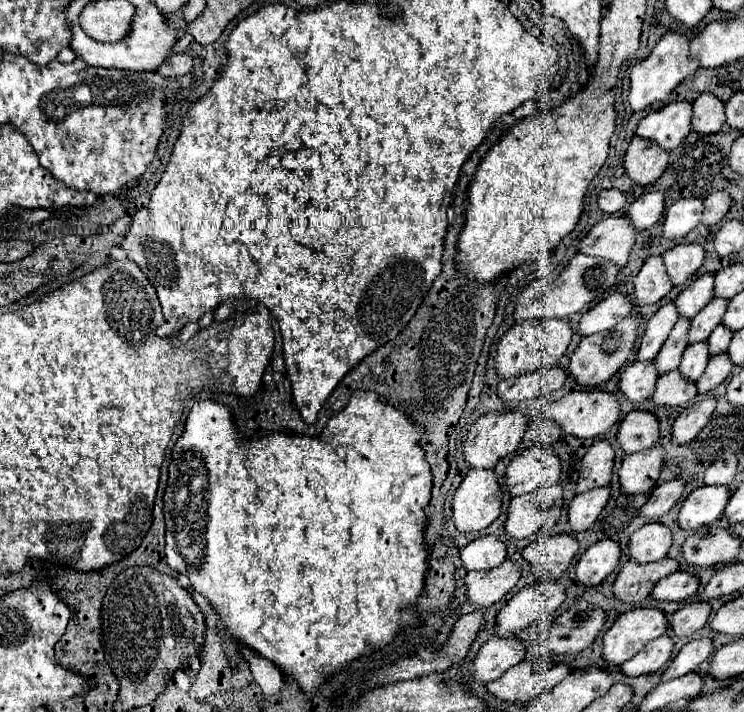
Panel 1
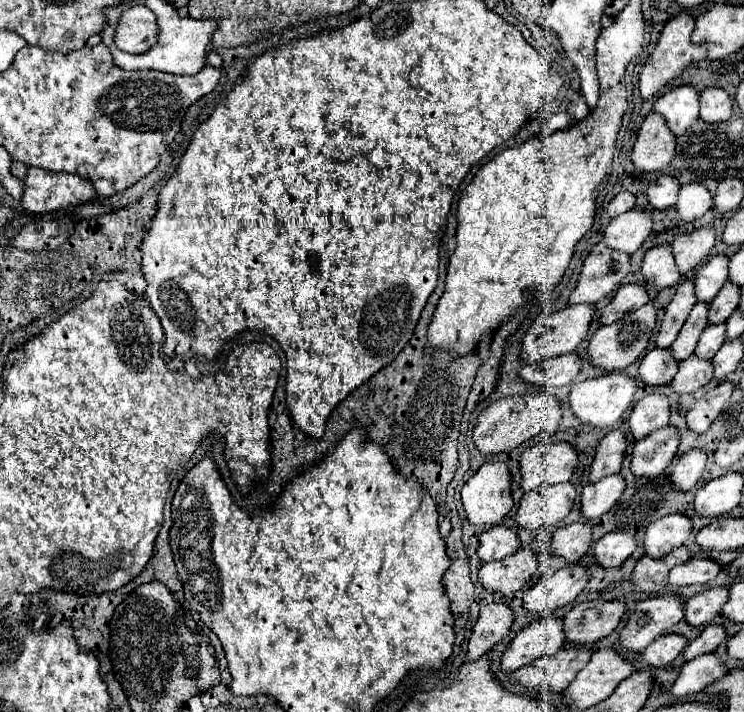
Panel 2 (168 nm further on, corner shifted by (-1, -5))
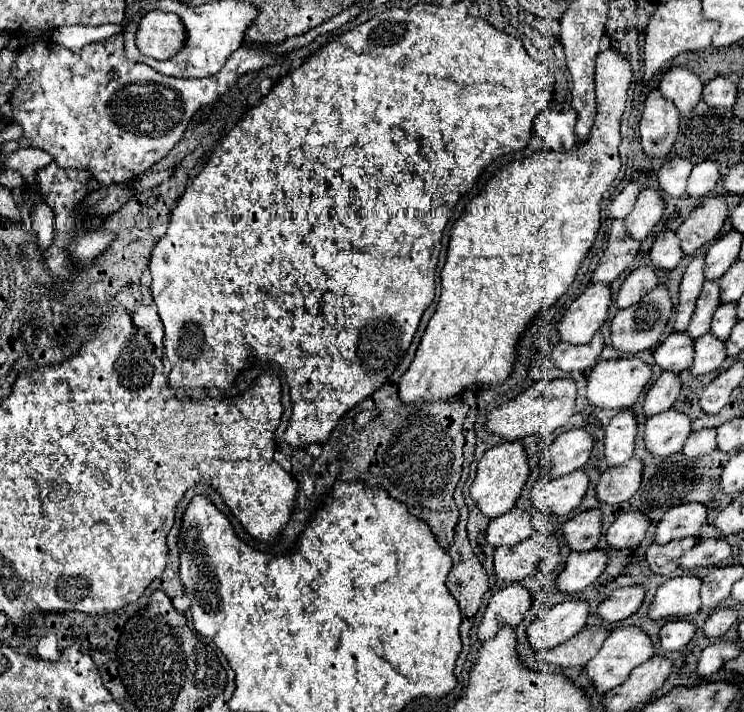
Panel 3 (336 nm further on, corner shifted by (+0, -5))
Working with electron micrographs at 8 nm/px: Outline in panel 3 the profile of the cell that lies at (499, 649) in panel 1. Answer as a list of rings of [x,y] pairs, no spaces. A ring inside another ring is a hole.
[[[569,599],[547,611],[541,611],[527,633],[533,651],[541,653],[571,639],[585,627],[589,611],[589,603],[581,599]]]

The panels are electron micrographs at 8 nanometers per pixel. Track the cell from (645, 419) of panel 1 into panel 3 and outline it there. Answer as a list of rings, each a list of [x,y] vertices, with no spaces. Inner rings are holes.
[[[663,371],[661,377],[647,391],[645,405],[643,405],[645,417],[653,417],[653,415],[673,407],[673,403],[679,397],[679,391],[681,391],[681,377],[679,377],[679,373],[665,373]]]

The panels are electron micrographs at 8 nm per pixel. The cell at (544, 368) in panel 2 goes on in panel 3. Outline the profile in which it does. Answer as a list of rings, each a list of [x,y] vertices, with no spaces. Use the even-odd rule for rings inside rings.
[[[595,333],[593,341],[589,345],[569,345],[569,343],[561,341],[553,349],[551,359],[555,361],[555,365],[561,371],[567,371],[567,373],[569,371],[585,371],[585,369],[591,369],[599,361],[603,347],[605,347],[603,335]]]

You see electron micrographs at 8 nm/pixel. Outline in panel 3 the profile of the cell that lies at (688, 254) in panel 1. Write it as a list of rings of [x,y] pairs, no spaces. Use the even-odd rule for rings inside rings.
[[[705,197],[701,205],[697,205],[683,225],[677,229],[681,239],[681,249],[685,255],[693,255],[705,243],[711,243],[721,231],[727,219],[727,199],[721,197]]]

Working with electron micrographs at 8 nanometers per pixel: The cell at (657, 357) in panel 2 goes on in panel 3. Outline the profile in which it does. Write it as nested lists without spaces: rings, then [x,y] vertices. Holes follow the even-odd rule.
[[[673,331],[653,353],[655,363],[663,371],[679,373],[683,369],[689,369],[693,363],[693,345],[695,341],[689,337],[687,331]]]

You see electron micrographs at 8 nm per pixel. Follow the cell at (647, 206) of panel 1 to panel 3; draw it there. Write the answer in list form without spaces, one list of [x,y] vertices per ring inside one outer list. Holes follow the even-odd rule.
[[[673,157],[673,159],[665,161],[657,175],[661,191],[671,197],[683,197],[691,169],[693,169],[693,165],[681,157]]]

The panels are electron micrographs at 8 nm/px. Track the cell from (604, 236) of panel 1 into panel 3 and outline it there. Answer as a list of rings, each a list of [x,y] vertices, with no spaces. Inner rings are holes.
[[[653,187],[643,189],[637,197],[633,211],[625,219],[627,235],[637,241],[643,241],[651,233],[651,229],[659,223],[663,209],[665,209],[665,201],[661,197],[661,191]]]

